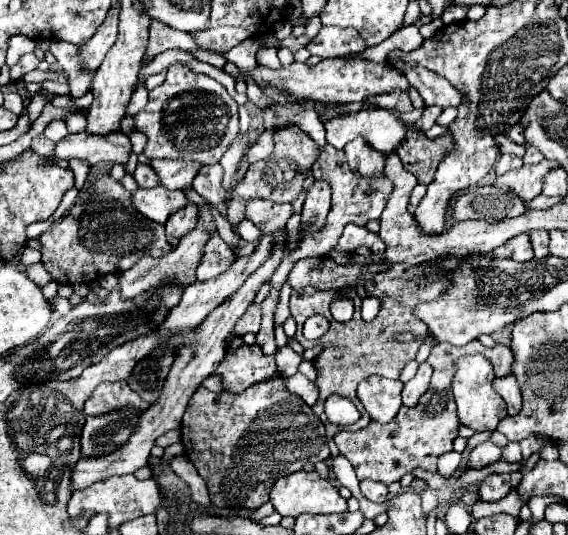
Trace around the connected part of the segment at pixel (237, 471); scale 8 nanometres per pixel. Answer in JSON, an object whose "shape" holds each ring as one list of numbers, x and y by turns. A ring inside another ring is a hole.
{"shape":[[279,374,249,386,241,394,221,392,215,396,215,392,199,386,183,414,181,438,185,456,205,480,209,498,217,508,259,508,269,500,269,490,277,478,293,474,305,464,315,464,329,458,323,422,313,414,311,406,287,390,285,378]]}

